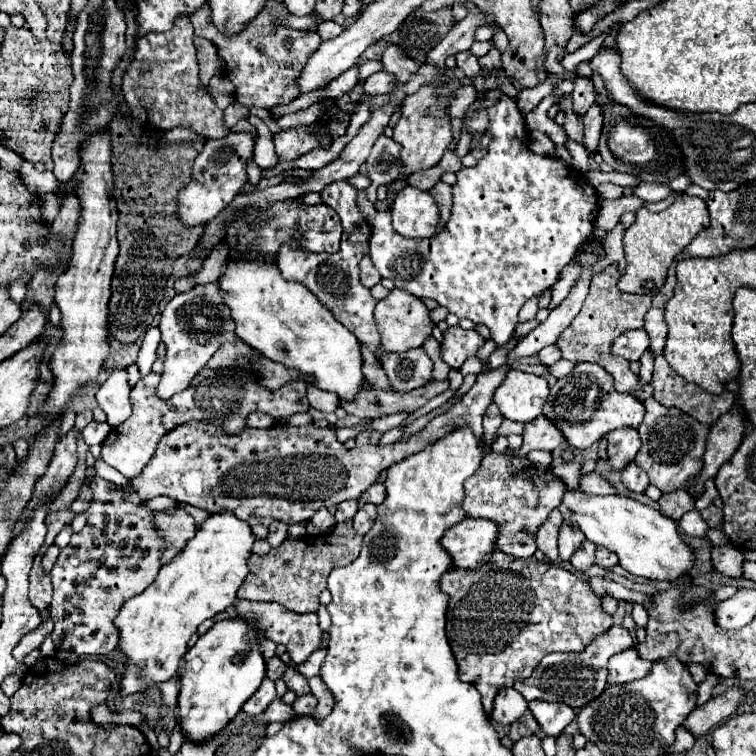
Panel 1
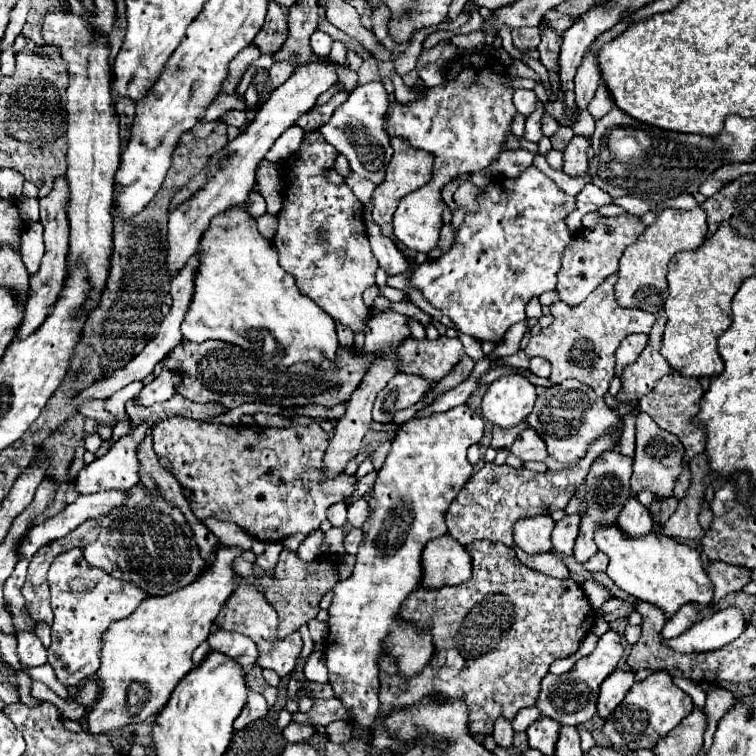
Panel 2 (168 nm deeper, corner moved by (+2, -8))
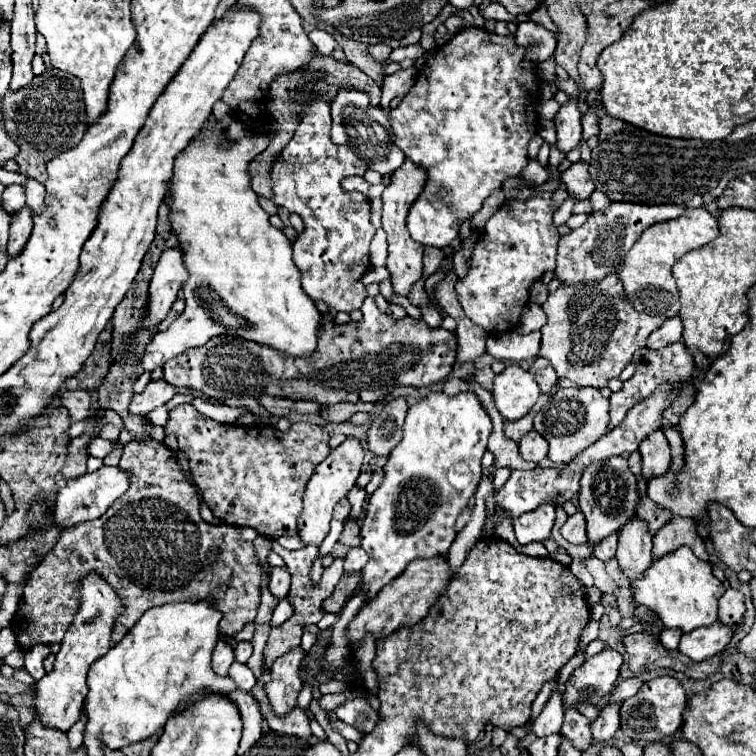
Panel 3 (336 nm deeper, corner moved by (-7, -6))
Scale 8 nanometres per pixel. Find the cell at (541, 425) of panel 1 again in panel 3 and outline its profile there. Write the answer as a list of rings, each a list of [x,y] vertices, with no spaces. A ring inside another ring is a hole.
[[[529,431],[521,441],[519,441],[519,453],[525,461],[539,463],[547,457],[547,441],[537,433]]]

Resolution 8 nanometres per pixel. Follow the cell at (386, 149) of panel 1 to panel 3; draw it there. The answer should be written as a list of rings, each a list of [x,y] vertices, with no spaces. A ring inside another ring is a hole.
[[[349,87],[339,89],[339,93],[331,101],[331,117],[333,117],[331,141],[335,145],[349,145],[357,153],[357,157],[363,157],[363,161],[367,161],[369,169],[385,175],[397,171],[403,165],[405,157],[403,151],[393,143],[393,131],[389,127],[391,123],[381,107],[369,105],[367,93]]]

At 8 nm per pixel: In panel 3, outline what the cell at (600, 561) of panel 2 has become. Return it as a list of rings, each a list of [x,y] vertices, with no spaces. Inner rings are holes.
[[[611,533],[609,537],[605,537],[603,541],[599,541],[595,547],[593,547],[593,555],[599,557],[601,561],[607,561],[611,557],[615,557],[615,549],[617,549],[617,533]]]

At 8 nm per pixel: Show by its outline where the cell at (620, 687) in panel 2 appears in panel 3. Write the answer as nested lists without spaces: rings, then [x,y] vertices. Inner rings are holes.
[[[611,703],[607,705],[599,717],[591,723],[591,733],[593,733],[593,743],[601,743],[607,741],[615,735],[615,731],[619,729],[619,703]]]

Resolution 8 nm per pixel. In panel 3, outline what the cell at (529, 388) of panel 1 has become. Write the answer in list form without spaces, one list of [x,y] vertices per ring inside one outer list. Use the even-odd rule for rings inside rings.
[[[515,363],[507,365],[493,379],[495,407],[509,421],[517,421],[525,417],[529,409],[535,405],[539,393],[541,393],[539,385],[531,377],[531,373]]]

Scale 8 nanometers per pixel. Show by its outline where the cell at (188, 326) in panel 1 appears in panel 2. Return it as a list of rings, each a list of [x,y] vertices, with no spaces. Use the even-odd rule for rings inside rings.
[[[162,367],[162,373],[150,383],[144,385],[144,389],[138,395],[138,403],[142,405],[154,405],[156,401],[168,401],[174,397],[176,385],[182,383],[182,373],[180,371],[172,371],[170,367]]]

